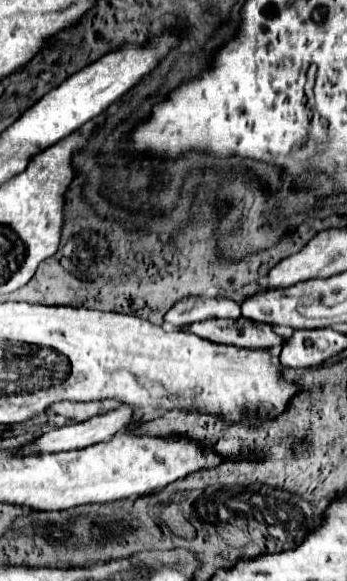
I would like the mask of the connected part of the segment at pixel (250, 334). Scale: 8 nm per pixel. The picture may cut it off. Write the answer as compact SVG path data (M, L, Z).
M246 317L200 321L198 325L190 325L190 329L184 331L192 331L194 335L206 337L208 341L246 349L272 349L284 345L284 337L274 333L272 325L256 323Z

